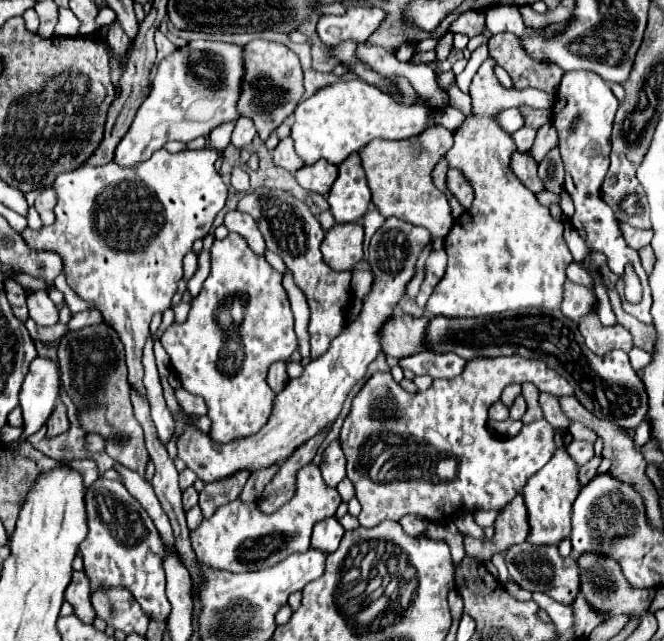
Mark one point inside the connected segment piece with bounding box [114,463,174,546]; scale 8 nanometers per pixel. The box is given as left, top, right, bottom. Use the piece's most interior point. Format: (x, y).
(142, 490)

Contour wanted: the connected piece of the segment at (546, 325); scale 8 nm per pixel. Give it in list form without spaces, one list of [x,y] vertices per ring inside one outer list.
[[[526,308],[476,320],[448,320],[444,316],[436,316],[428,324],[426,342],[436,354],[454,352],[464,360],[480,356],[522,356],[528,360],[544,360],[548,368],[556,370],[570,382],[574,396],[584,408],[588,408],[588,412],[620,428],[634,430],[648,416],[648,394],[644,382],[630,366],[628,354],[620,350],[612,350],[604,356],[594,354],[584,344],[578,326],[560,310],[548,312]]]

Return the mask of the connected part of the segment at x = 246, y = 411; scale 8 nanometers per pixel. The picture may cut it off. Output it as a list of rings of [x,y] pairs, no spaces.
[[[230,232],[224,240],[214,240],[210,260],[210,276],[206,278],[200,294],[192,300],[188,320],[184,324],[166,328],[160,340],[170,356],[170,366],[176,372],[182,388],[206,400],[208,418],[212,420],[208,436],[218,444],[228,444],[254,436],[272,416],[276,394],[270,394],[266,372],[272,362],[288,360],[292,352],[298,350],[298,338],[294,334],[292,310],[288,294],[282,286],[282,274],[274,270],[264,256],[254,254],[240,234]]]

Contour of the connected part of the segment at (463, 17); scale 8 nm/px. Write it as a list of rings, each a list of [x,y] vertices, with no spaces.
[[[464,12],[450,26],[452,32],[462,32],[470,38],[480,34],[482,28],[484,28],[484,12]]]

